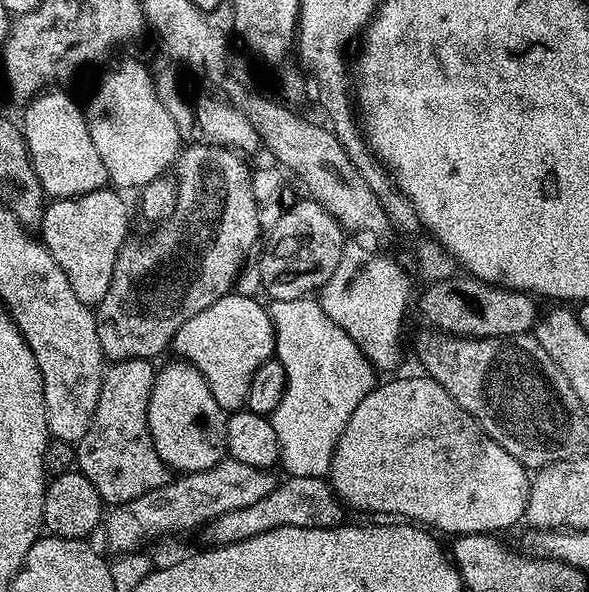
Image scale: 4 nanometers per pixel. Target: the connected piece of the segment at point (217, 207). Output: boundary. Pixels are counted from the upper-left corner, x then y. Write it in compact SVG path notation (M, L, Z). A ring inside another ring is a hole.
M187 144L179 152L178 160L173 166L177 197L170 216L155 228L158 230L151 235L150 241L127 240L118 252L108 293L96 306L100 347L107 362L141 357L154 359L157 353L162 353L171 346L176 331L180 331L180 327L184 327L192 315L200 315L200 311L207 309L213 301L231 292L231 286L222 285L222 281L214 281L214 277L210 277L210 265L206 265L206 257L218 249L218 237L222 237L222 221L226 221L226 205L230 205L226 169L222 169L222 161L218 161L227 150L215 144L199 144Z

